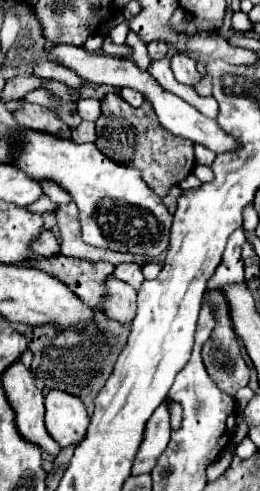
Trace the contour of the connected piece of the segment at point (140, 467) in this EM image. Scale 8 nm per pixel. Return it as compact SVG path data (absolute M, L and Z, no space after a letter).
M165 400L155 410L155 414L149 418L149 422L145 426L143 446L139 446L139 454L135 458L133 474L149 474L155 468L159 456L165 452L165 448L169 444L169 438L171 438L169 406L171 406L171 400Z

